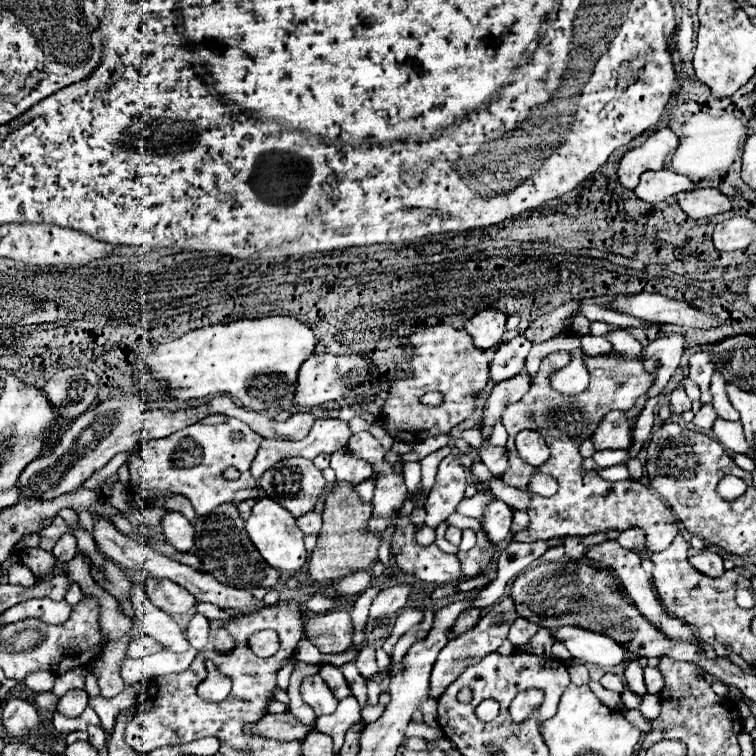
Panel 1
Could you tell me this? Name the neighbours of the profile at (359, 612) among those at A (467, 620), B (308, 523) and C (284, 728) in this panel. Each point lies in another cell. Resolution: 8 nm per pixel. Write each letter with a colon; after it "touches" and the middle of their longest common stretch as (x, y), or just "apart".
A: apart
B: apart
C: apart

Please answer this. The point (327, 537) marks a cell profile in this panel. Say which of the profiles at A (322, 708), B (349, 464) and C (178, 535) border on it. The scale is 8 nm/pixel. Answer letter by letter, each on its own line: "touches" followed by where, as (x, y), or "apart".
A: apart
B: touches (346, 481)
C: apart

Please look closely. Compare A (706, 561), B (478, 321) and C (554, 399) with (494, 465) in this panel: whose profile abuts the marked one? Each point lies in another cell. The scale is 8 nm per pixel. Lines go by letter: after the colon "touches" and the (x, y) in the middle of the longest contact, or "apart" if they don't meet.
A: apart
B: apart
C: touches (508, 460)

